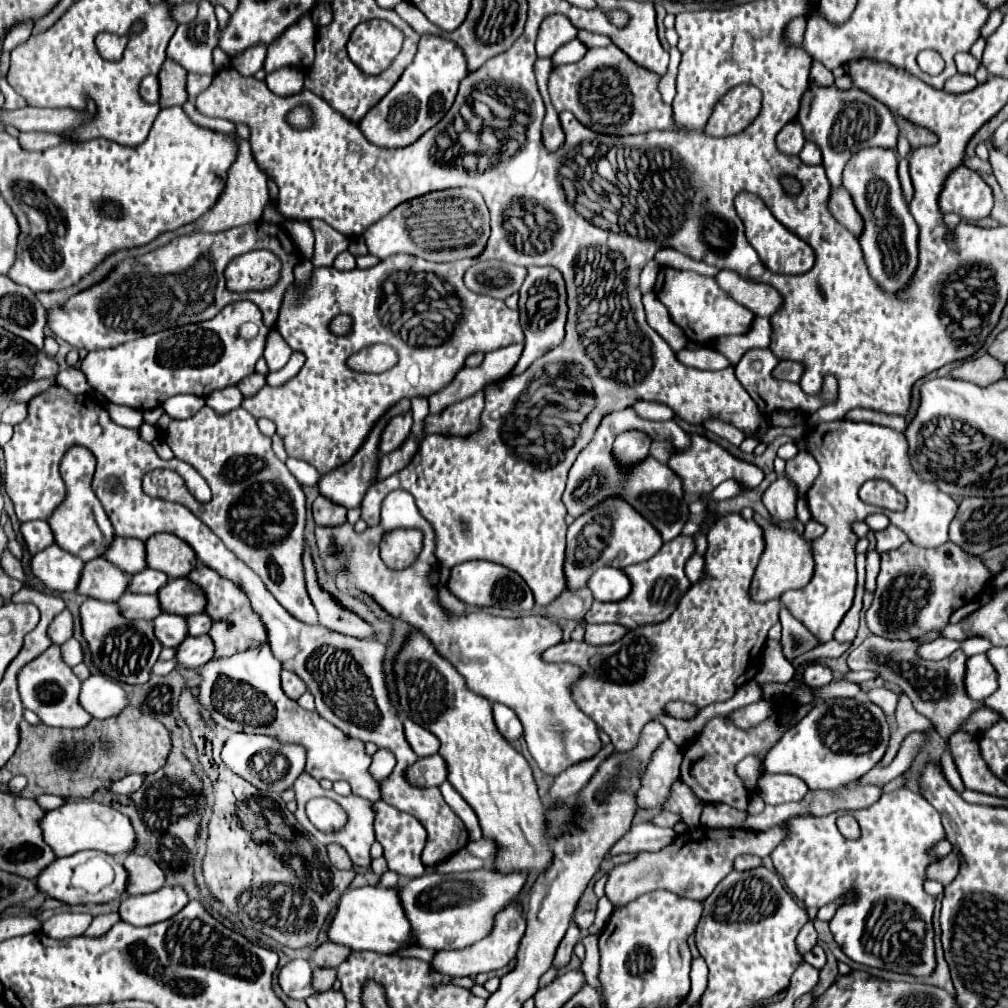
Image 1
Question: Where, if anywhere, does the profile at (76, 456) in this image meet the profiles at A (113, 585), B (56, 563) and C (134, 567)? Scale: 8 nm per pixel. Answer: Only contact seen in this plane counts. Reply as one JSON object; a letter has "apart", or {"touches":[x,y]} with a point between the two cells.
{"A":{"touches":[94,558]},"B":{"touches":[70,552]},"C":{"touches":[109,546]}}

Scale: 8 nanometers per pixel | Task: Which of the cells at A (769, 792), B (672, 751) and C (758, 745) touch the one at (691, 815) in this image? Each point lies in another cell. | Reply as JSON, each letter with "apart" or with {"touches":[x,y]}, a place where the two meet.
{"A":"apart","B":{"touches":[670,793]},"C":{"touches":[694,793]}}

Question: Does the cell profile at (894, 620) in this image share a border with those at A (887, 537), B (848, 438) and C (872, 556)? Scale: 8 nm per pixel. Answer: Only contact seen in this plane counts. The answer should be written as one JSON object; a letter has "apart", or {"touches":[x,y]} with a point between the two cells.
{"A":{"touches":[895,548]},"B":{"touches":[927,546]},"C":{"touches":[878,573]}}

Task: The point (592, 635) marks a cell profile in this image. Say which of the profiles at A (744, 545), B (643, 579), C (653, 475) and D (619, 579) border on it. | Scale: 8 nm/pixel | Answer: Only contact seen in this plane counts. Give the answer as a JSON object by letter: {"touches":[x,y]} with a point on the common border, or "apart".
{"A":{"touches":[604,644]},"B":{"touches":[609,622]},"C":"apart","D":"apart"}

